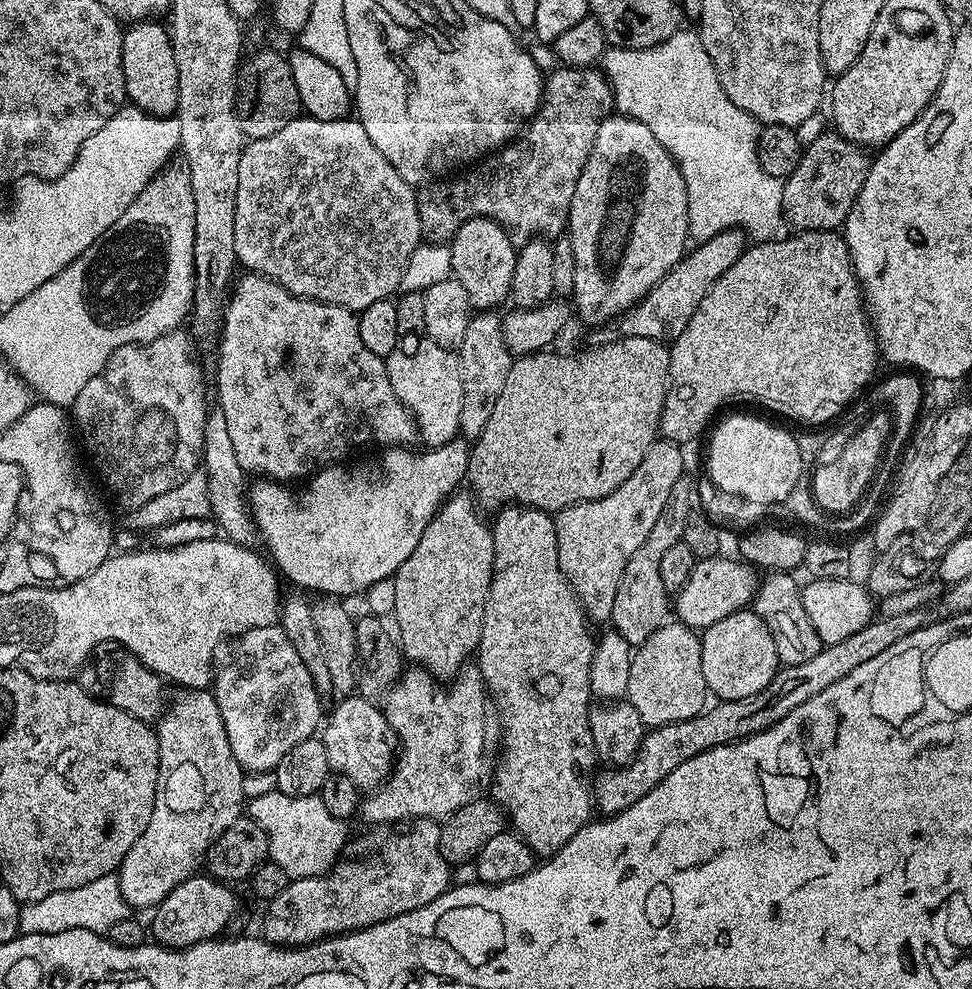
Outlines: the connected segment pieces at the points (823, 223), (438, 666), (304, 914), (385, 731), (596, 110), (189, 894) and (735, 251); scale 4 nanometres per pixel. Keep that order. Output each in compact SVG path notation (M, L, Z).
M839 134L820 136L800 153L798 166L783 181L782 220L789 229L801 232L830 232L839 229L866 182L870 163L865 149Z
M468 494L460 495L449 496L436 511L426 530L422 530L418 546L414 546L410 558L402 562L394 577L394 621L401 653L413 665L424 668L440 682L451 681L469 663L476 647L480 645L482 618L490 594L492 567L496 557L491 527L486 520L484 524L479 516L481 513L476 500Z
M410 820L406 826L397 826L396 824L385 824L383 826L372 826L364 832L360 837L349 839L346 845L347 858L341 859L333 864L332 871L322 876L301 876L293 879L282 894L278 894L278 898L267 901L268 917L264 920L263 939L268 940L277 946L303 946L306 944L314 944L317 940L326 940L329 936L343 936L346 932L358 932L361 928L369 928L378 922L386 922L390 918L398 918L398 914L406 914L410 910L418 910L422 906L426 906L430 902L434 902L434 898L438 898L443 892L447 892L452 879L452 868L448 860L442 854L440 849L440 829L441 825L434 820Z
M353 694L339 702L341 704L329 716L327 713L318 736L325 744L331 771L335 775L350 778L350 782L362 790L375 790L394 771L394 757L398 752L396 731L388 725L388 717L373 701Z
M560 66L547 73L540 109L531 120L527 121L526 127L515 139L503 145L495 154L481 159L475 166L456 174L461 176L453 175L451 178L429 183L416 192L421 237L428 242L451 241L452 235L467 220L475 216L485 216L498 222L516 242L560 236L568 227L568 211L570 202L574 198L574 186L578 186L578 178L594 146L598 126L613 111L613 108L612 88L608 85L608 79L603 71L595 67Z
M197 874L178 882L161 904L156 905L150 924L150 936L162 948L189 948L198 942L215 940L236 916L236 896L227 883L208 874Z
M731 228L714 238L701 241L668 272L666 278L658 283L635 305L627 309L618 320L619 332L623 337L648 337L651 340L670 342L686 328L702 298L706 296L713 282L726 272L740 257L746 247L745 233L739 228Z

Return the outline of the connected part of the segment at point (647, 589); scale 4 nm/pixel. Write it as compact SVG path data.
M687 483L675 484L672 488L672 496L666 502L658 522L654 522L654 530L650 530L646 542L634 550L630 562L626 562L626 570L622 570L622 582L618 582L618 594L614 598L614 610L612 611L611 627L626 642L638 646L654 634L654 630L661 628L670 620L670 594L666 586L662 586L662 574L659 565L670 550L670 546L681 543L686 530L686 518L694 511L694 504L688 501Z

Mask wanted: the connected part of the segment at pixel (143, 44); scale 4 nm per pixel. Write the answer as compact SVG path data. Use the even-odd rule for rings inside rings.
M149 18L133 23L122 42L122 74L126 78L126 97L135 107L152 116L171 116L178 106L178 62L174 62L174 46L169 29Z

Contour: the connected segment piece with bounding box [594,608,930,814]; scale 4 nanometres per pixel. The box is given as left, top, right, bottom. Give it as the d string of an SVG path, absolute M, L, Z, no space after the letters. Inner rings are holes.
M925 609L906 610L894 618L873 618L858 634L850 634L837 644L821 647L810 662L802 662L798 666L784 666L776 673L776 677L766 686L766 690L758 690L758 694L750 694L750 698L741 700L720 700L717 708L709 707L703 714L683 720L677 724L667 724L661 728L645 731L644 740L640 743L640 751L626 766L616 766L604 770L597 780L594 780L594 800L599 811L604 814L615 814L634 806L638 798L646 798L670 770L682 766L690 758L702 754L711 748L734 744L737 740L745 740L759 732L765 732L770 726L777 724L790 710L802 706L814 694L822 694L826 686L834 686L838 678L846 678L846 674L858 670L870 658L878 658L882 650L890 650L894 642L902 642L914 630L924 628L930 623L929 613Z

